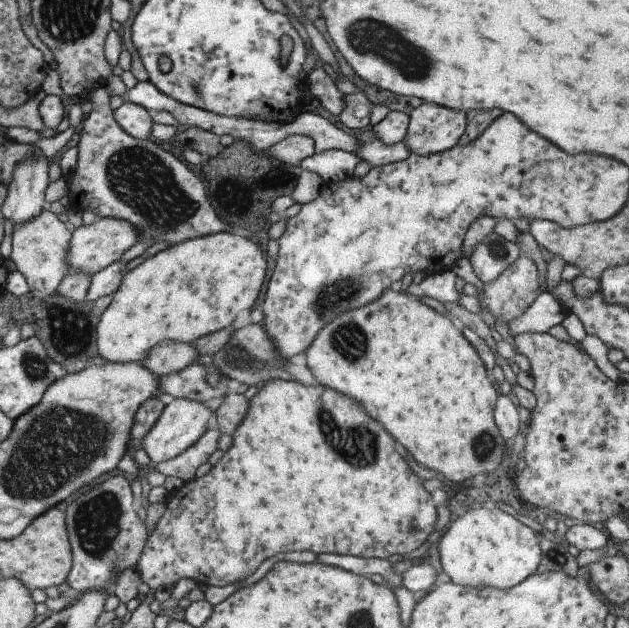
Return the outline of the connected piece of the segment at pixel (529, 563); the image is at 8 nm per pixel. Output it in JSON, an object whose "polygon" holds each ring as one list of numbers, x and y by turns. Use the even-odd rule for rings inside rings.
{"polygon":[[485,504,481,507,476,507,471,511,465,511,464,515,457,517,454,521,452,521,452,523,450,523,450,527,444,531,437,542,438,561,440,562,443,579,448,579,456,585,464,585,465,588,485,588,488,586,489,588,494,589,508,589,508,587,514,587,516,583,524,581,524,579,526,579,529,575,536,573,539,569,541,562,541,549,539,548,538,539,539,536,537,536,530,527,522,524,520,521,517,521,514,517,511,517,505,512,502,512,494,505]]}

